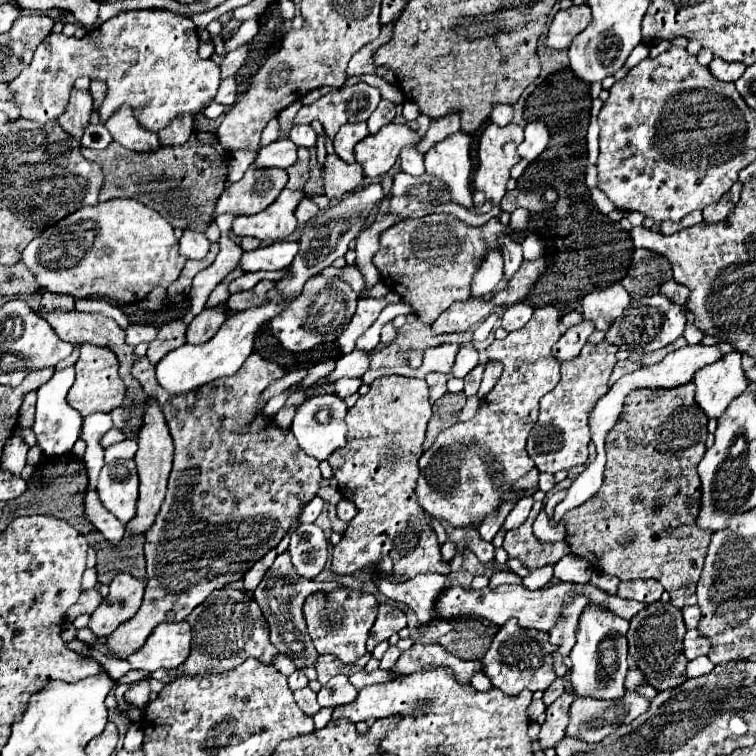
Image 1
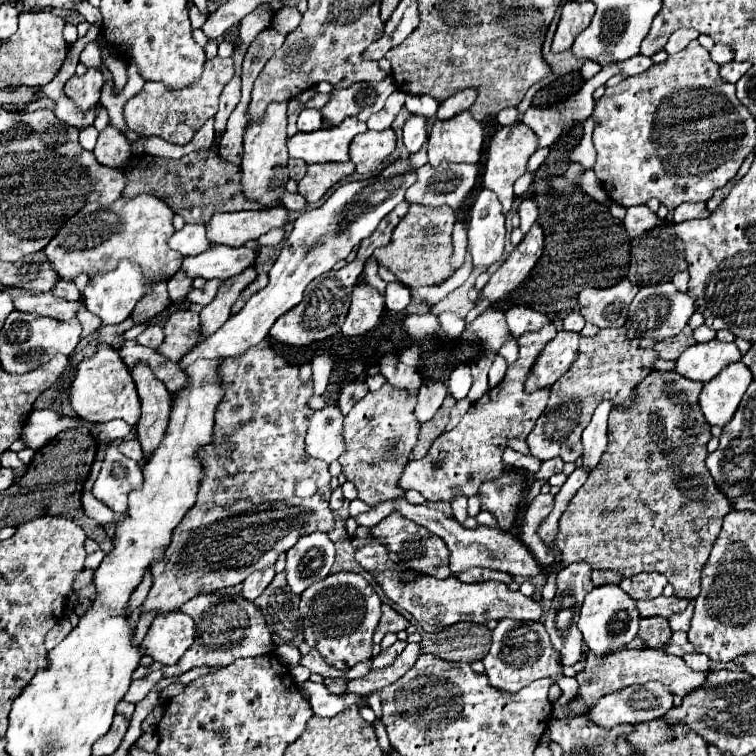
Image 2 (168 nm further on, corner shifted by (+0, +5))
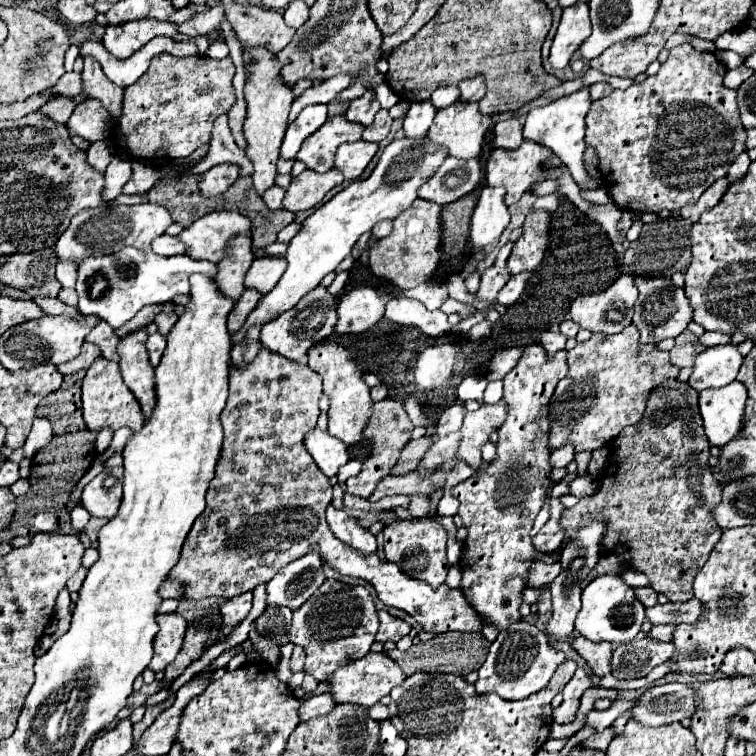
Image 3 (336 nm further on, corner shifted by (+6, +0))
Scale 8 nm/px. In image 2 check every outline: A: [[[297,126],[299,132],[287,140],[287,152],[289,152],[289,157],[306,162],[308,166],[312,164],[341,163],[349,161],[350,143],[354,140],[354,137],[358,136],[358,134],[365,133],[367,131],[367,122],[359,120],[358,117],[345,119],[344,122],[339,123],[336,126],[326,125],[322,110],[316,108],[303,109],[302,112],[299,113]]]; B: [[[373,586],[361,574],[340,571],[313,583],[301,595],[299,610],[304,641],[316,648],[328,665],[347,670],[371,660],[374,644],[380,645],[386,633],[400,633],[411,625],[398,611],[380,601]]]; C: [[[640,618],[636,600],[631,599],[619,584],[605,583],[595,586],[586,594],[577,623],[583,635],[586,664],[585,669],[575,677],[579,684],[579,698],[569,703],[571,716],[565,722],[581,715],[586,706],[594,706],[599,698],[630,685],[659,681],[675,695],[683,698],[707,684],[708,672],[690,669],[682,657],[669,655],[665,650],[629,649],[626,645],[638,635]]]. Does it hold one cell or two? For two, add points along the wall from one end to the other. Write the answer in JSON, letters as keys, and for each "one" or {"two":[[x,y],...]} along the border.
{"A":{"two":[[326,126],[309,132],[299,132]]},"B":{"two":[[383,604],[380,607],[380,618],[372,635],[374,643]]},"C":{"two":[[626,647],[615,648],[600,656],[595,655],[589,649],[586,650]]}}

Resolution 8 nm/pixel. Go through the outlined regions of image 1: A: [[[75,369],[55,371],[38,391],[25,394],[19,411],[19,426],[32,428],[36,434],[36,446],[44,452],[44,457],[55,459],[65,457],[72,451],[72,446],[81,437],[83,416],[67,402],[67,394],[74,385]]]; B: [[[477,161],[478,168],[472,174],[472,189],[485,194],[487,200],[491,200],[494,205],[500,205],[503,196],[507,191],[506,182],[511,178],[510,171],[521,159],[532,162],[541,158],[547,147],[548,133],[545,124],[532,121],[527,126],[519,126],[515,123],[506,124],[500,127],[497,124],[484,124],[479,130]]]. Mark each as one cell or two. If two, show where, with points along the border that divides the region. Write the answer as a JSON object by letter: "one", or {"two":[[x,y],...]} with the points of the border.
{"A":{"two":[[37,391],[34,409],[31,427]]},"B":{"two":[[523,127],[523,138],[516,146],[516,152],[521,158]]}}

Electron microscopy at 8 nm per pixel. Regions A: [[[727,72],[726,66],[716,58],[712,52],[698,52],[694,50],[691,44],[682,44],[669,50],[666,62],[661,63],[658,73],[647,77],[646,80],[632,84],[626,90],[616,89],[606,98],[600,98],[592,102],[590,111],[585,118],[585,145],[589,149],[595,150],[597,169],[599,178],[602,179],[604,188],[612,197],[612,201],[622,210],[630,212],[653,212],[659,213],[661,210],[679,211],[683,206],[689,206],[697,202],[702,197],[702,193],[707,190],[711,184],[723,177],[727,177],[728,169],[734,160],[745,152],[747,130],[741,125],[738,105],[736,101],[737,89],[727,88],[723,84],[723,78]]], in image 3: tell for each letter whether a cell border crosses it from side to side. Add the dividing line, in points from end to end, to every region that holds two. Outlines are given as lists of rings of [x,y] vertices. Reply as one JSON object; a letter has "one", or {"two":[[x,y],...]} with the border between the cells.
{"A":"one"}

